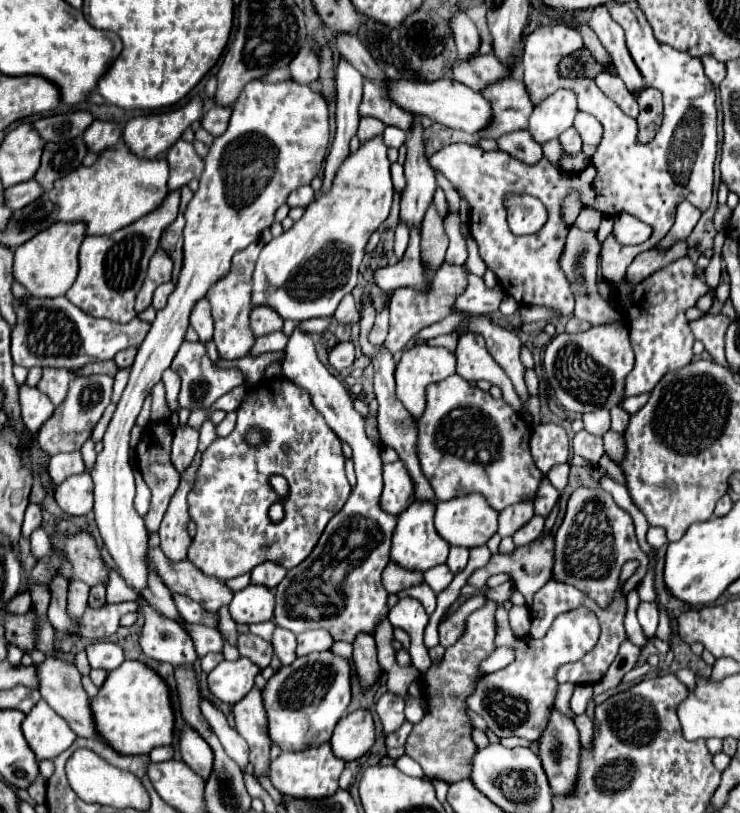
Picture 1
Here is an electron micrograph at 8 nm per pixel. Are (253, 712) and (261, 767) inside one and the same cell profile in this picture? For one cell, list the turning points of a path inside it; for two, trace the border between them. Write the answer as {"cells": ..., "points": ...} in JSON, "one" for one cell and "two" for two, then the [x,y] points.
{"cells":"one","points":[[257,739]]}

